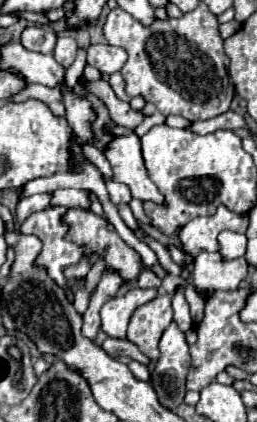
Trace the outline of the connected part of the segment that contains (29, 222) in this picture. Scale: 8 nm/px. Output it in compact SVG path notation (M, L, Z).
M51 206L51 208L45 208L41 212L33 212L25 222L23 226L19 228L21 234L33 234L37 236L41 242L43 242L43 248L39 252L39 256L35 258L35 266L47 270L49 278L63 290L71 290L75 292L77 288L83 288L85 284L85 278L65 278L65 268L67 266L73 266L73 264L79 264L83 258L85 258L85 246L73 242L67 238L67 232L69 232L69 224L63 220L63 216L67 214L69 208L63 208L63 206Z

